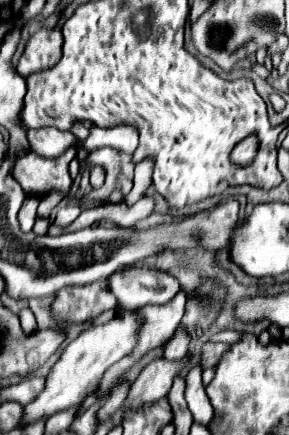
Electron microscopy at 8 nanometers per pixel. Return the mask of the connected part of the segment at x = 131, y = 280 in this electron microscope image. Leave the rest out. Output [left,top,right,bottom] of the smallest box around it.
[110,268,182,308]

